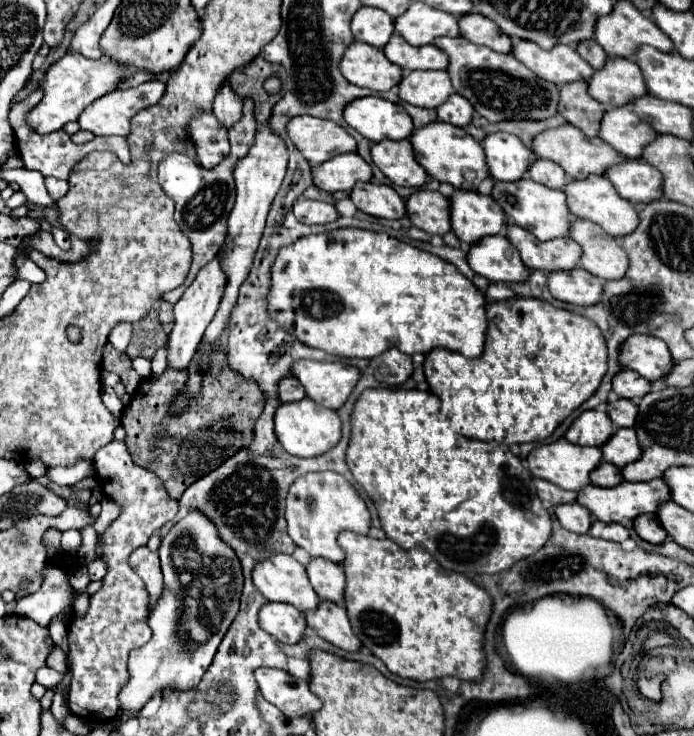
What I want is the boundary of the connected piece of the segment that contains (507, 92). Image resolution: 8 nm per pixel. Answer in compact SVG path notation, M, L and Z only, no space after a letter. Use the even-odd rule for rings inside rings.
M438 37L434 41L450 57L448 75L456 93L466 97L478 115L490 123L498 121L520 121L520 119L548 119L558 113L560 91L554 83L536 77L526 65L522 65L514 55L496 53L490 47L474 45L464 37Z

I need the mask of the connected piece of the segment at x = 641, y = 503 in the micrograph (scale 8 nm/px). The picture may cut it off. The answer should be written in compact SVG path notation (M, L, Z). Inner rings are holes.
M652 479L648 483L620 483L618 487L612 489L602 489L596 485L588 485L578 493L578 503L588 507L592 511L592 517L598 521L634 521L642 513L656 513L658 507L666 501L670 501L670 487L666 485L664 479Z

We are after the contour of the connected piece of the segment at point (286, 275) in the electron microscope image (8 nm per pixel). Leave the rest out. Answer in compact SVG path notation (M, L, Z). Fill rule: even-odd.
M336 229L332 233L324 233L324 235L308 235L308 237L302 237L298 239L294 245L288 245L288 247L282 247L278 257L276 257L276 263L272 267L272 287L270 287L270 295L268 295L268 307L270 307L270 317L280 325L284 327L288 333L292 333L294 337L298 337L304 345L310 345L314 349L322 349L326 353L332 353L332 355L340 355L340 357L364 357L364 359L372 359L372 357L378 357L380 353L396 347L400 349L402 353L406 355L414 355L414 353L430 353L432 349L436 347L442 347L442 349L450 349L450 351L458 351L462 353L464 357L480 357L482 349L484 349L484 341L486 341L486 329L488 329L488 321L486 321L486 297L482 291L478 291L478 287L468 281L452 263L432 255L432 253L426 253L426 251L420 251L404 241L398 241L386 233L376 233L376 231L364 231L364 229ZM306 295L312 295L316 297L316 307L320 313L316 313L316 317L312 315L310 307L304 305L304 297Z

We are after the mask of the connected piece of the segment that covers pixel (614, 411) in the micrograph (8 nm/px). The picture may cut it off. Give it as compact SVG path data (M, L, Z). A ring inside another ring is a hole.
M618 399L614 405L608 407L608 415L616 427L634 427L638 405L634 405L630 399Z

